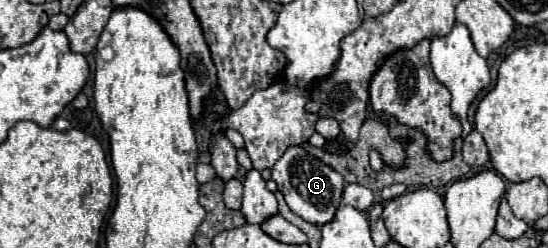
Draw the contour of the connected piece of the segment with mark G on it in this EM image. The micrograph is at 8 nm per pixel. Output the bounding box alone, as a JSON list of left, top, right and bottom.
[271,146,343,226]

